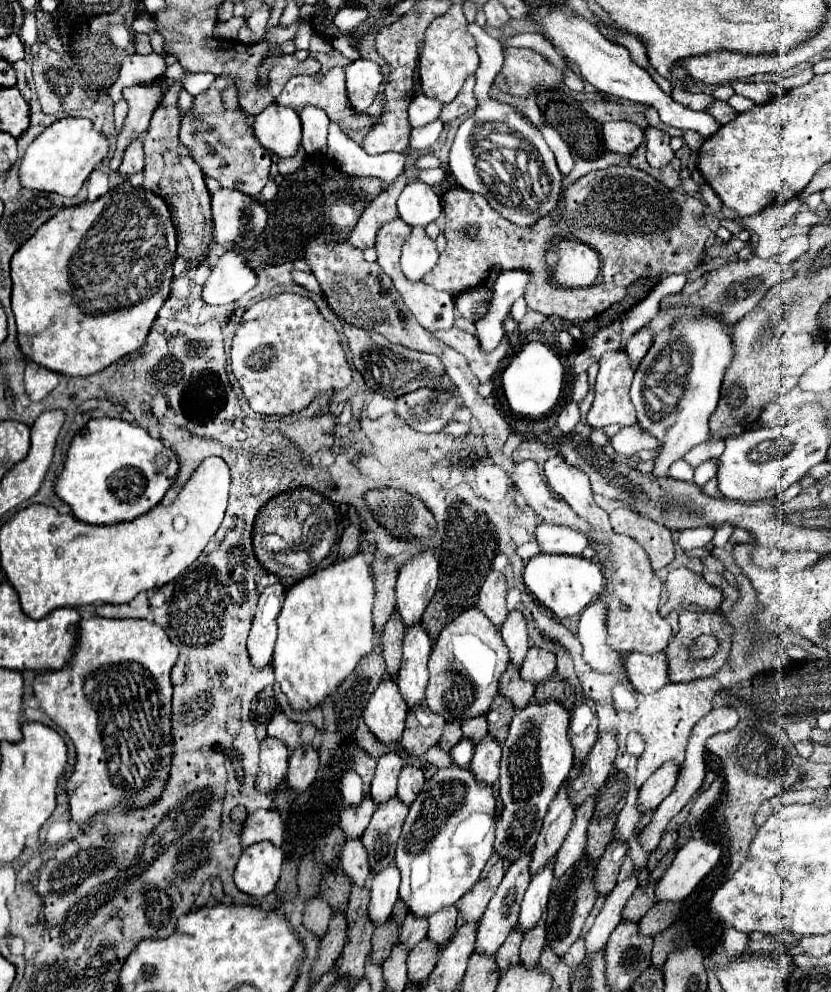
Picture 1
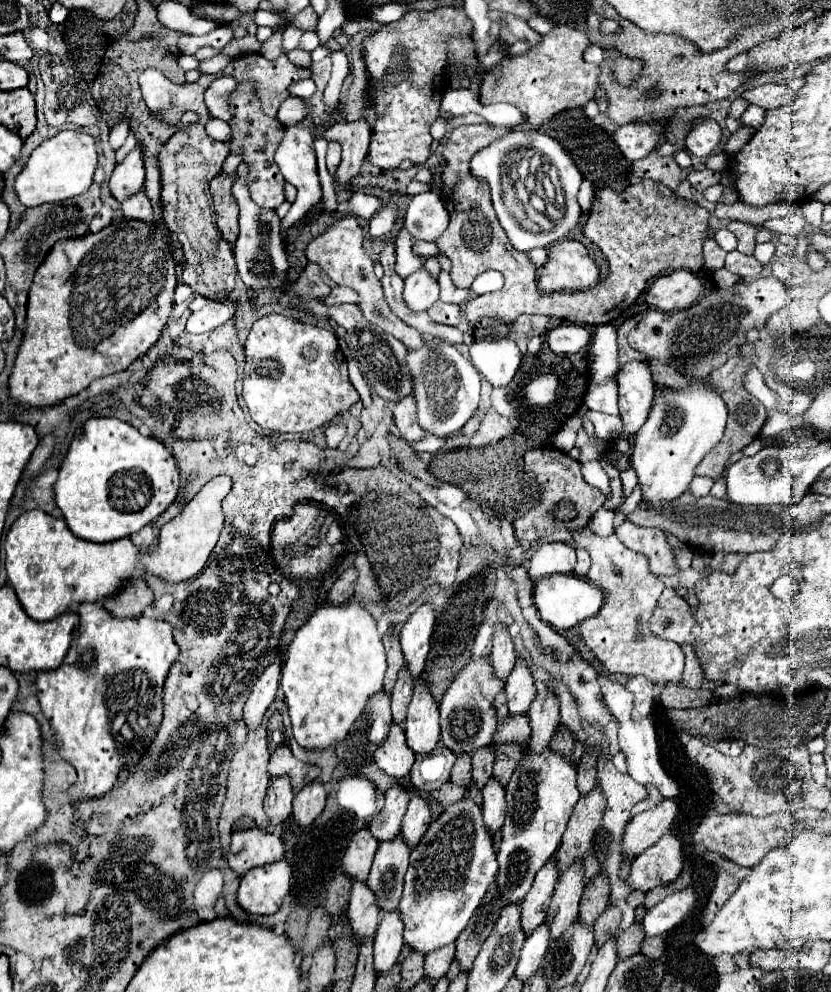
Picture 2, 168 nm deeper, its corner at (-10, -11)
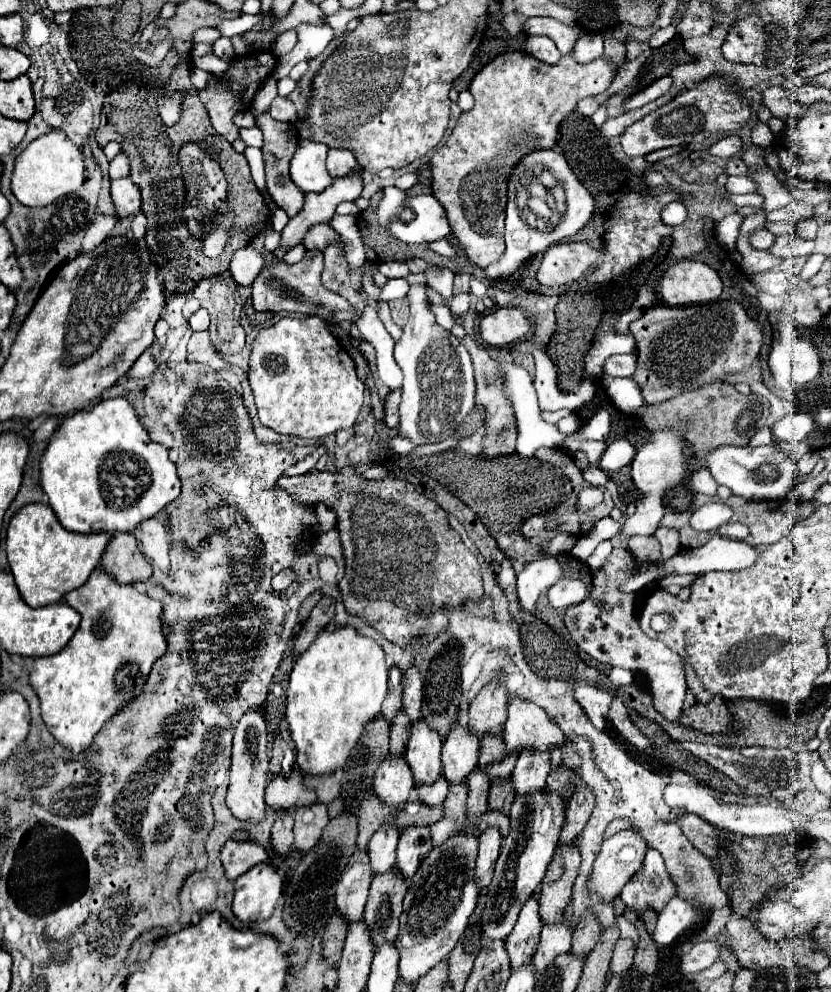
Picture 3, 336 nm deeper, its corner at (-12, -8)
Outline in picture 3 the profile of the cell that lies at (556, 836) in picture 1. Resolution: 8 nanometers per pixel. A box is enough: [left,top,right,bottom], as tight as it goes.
[507,895,543,971]

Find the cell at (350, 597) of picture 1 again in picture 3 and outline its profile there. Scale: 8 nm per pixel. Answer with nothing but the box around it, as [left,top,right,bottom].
[285,625,387,775]

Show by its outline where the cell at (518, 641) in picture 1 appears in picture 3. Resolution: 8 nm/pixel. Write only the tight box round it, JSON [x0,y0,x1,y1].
[505,697,563,753]

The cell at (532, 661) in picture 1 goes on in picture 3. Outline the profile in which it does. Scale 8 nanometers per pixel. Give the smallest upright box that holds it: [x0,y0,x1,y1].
[513,747,551,793]

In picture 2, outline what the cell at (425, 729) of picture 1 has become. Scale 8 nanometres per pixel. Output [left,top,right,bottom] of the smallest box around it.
[411,744,457,792]

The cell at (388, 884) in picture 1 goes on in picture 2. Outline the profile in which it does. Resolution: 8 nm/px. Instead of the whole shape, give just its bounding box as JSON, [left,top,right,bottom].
[375,912,403,974]

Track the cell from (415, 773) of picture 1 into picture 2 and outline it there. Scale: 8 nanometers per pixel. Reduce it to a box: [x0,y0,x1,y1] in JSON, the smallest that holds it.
[401,796,431,848]

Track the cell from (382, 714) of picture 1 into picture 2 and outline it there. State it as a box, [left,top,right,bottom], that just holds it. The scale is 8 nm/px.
[373,724,415,780]

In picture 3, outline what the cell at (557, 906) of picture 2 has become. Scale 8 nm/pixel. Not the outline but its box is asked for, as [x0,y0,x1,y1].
[533,921,571,971]

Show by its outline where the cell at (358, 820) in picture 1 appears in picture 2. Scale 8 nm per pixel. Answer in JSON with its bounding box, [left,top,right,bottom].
[341,828,379,882]

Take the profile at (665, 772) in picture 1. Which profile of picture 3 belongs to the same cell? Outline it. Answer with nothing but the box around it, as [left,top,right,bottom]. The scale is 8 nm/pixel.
[589,829,649,901]

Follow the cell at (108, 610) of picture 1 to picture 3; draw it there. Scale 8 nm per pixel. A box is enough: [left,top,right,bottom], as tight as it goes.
[101,533,153,585]

